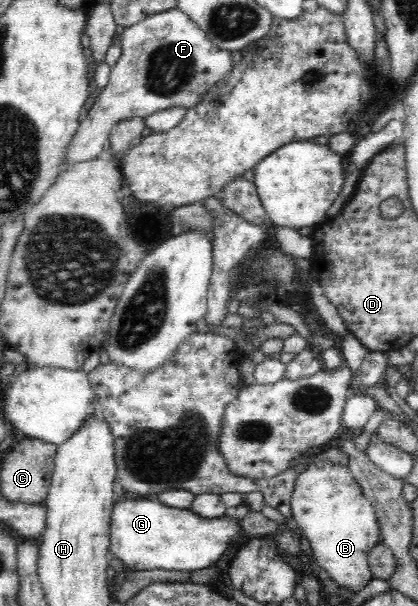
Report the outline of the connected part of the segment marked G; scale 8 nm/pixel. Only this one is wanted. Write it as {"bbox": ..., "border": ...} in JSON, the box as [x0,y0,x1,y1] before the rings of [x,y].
{"bbox":[110,499,240,571],"border":[[[120,499],[113,504],[110,518],[110,555],[124,563],[128,570],[143,571],[162,569],[170,571],[197,571],[216,564],[224,552],[240,537],[238,520],[226,515],[202,518],[189,509],[170,508],[156,499]]]}

